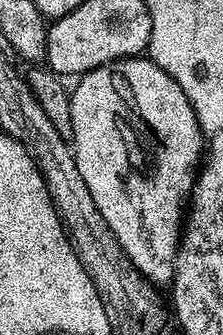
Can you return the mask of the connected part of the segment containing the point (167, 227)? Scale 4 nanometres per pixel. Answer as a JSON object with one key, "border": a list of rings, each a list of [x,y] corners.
{"border":[[[127,57],[115,59],[113,63],[101,63],[99,67],[94,67],[86,72],[75,83],[78,84],[70,91],[72,133],[74,134],[72,150],[76,165],[80,169],[80,177],[84,177],[84,185],[88,185],[88,193],[92,193],[92,201],[96,201],[96,209],[100,209],[104,221],[108,221],[116,241],[120,241],[124,253],[130,258],[134,268],[155,285],[173,284],[174,262],[178,252],[178,241],[184,226],[184,208],[193,192],[194,181],[200,170],[200,160],[204,155],[204,132],[202,126],[198,124],[194,106],[190,104],[184,89],[180,89],[177,81],[167,71],[160,69],[160,65],[156,65],[149,57]]]}

